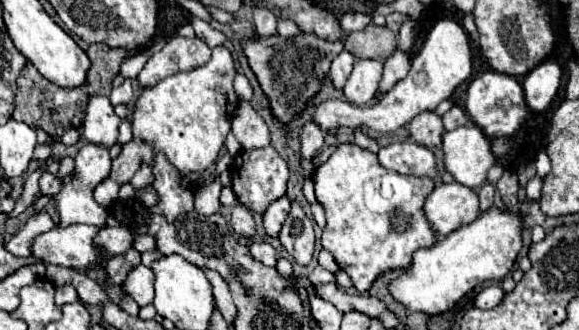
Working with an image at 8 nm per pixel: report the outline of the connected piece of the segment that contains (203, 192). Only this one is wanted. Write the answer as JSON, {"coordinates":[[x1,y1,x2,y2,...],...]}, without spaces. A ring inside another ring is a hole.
{"coordinates":[[218,178,214,182,198,188,194,192,194,208,196,208,196,212,204,214,204,216,214,214,218,210,218,206,220,206,220,200,218,200,220,190,222,190,222,184,220,184]]}

